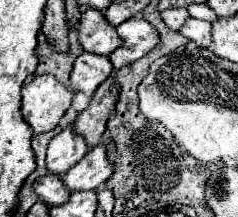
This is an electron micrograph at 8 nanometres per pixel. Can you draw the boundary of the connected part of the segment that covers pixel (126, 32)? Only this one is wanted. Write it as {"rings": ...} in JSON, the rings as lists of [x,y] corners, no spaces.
{"rings":[[[130,18],[130,20],[122,22],[118,26],[118,34],[124,40],[124,44],[110,54],[110,62],[114,64],[116,70],[140,60],[160,40],[156,28],[150,22],[146,22],[144,18]]]}

